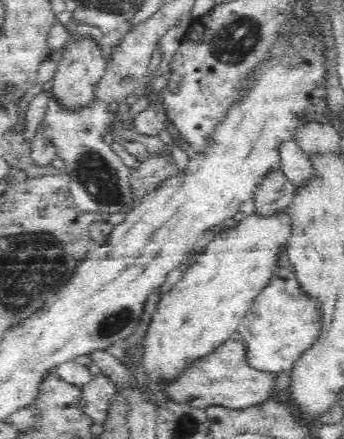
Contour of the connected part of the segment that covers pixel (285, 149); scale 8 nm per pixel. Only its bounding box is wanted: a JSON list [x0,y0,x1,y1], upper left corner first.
[277,137,312,186]

